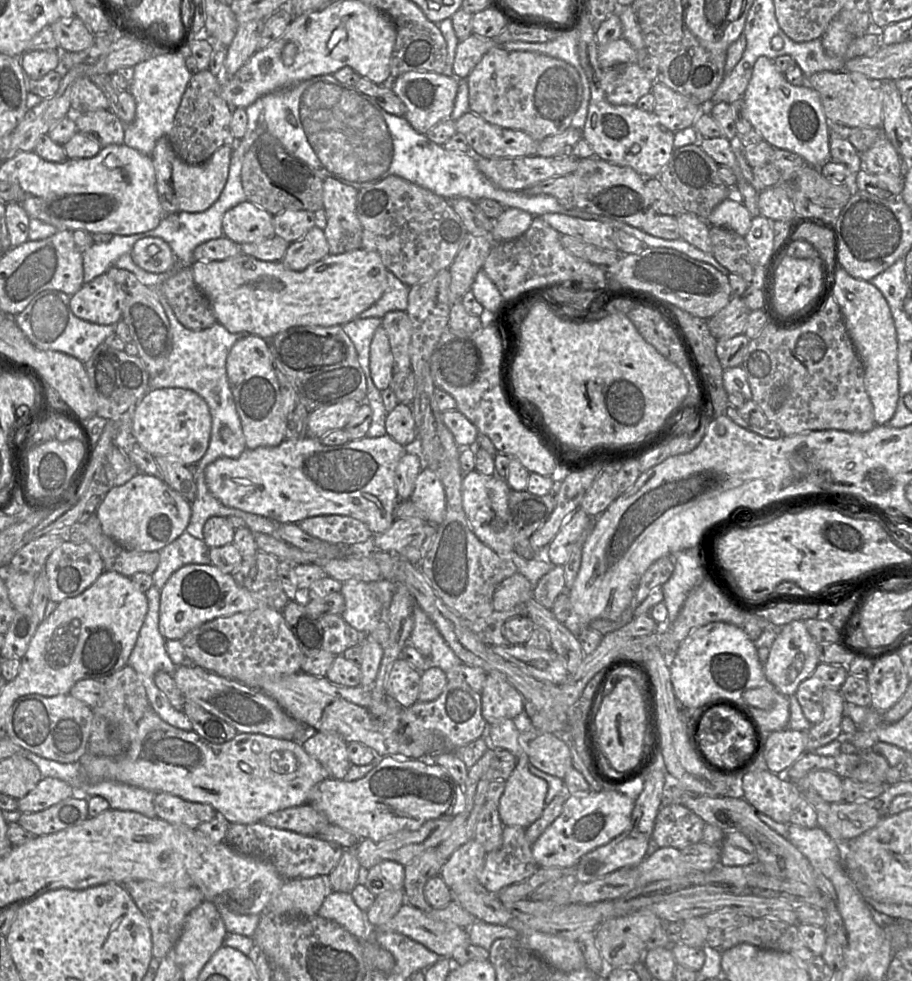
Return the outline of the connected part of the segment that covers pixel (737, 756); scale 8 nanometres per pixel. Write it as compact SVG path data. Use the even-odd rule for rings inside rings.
M713 708L703 715L699 725L701 749L704 755L717 765L732 767L748 758L755 748L756 736L751 719L734 708Z

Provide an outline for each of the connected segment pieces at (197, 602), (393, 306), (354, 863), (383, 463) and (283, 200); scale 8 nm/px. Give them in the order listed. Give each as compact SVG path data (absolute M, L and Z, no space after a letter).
M189 564L175 571L160 589L158 629L162 637L168 640L182 640L187 633L201 624L215 618L249 612L264 607L264 601L246 588L238 585L231 574L223 573L212 564Z
M388 273L388 287L381 298L363 311L358 318L380 318L392 311L405 311L408 306L410 287L402 283L392 273Z
M354 847L347 848L338 865L328 874L332 892L351 892L359 884L364 868Z
M387 434L376 438L365 436L358 440L351 440L345 444L336 446L326 446L320 443L318 439L309 435L305 439L286 439L276 447L258 447L255 449L245 449L242 454L235 459L217 459L205 468L204 479L211 495L227 507L235 508L246 513L263 516L280 524L298 524L306 518L321 515L346 515L364 522L372 534L376 535L388 530L394 522L394 508L399 500L395 485L395 472L400 459L406 453L407 451L405 446L397 443Z
M269 133L259 135L248 146L242 160L241 180L247 201L273 216L287 210L315 212L323 208L324 179Z

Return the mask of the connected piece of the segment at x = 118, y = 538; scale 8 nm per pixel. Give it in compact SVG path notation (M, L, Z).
M138 473L127 483L109 490L104 500L99 504L95 514L100 521L104 534L124 549L153 552L161 550L185 532L191 517L191 504L178 492L170 488L162 479Z

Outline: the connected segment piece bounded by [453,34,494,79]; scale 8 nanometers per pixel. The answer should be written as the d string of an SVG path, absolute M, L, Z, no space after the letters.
M474 34L460 41L453 63L453 76L465 79L493 45L492 38L479 37Z

